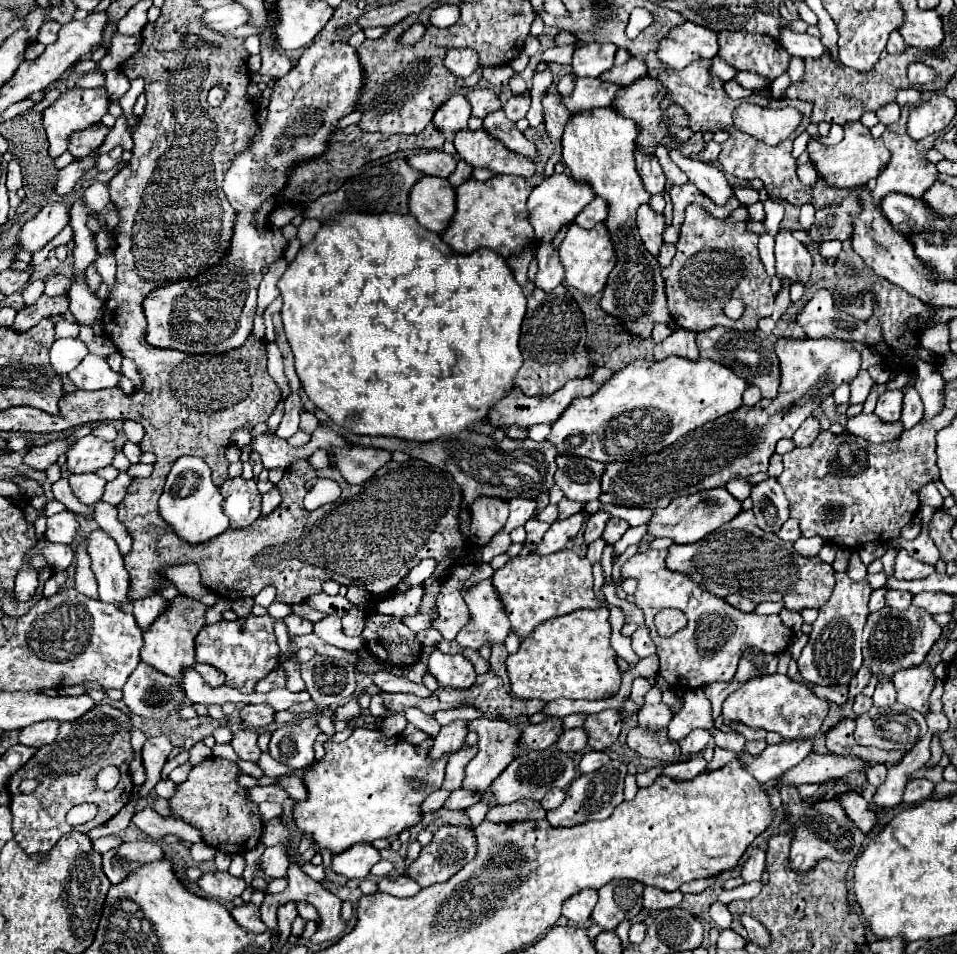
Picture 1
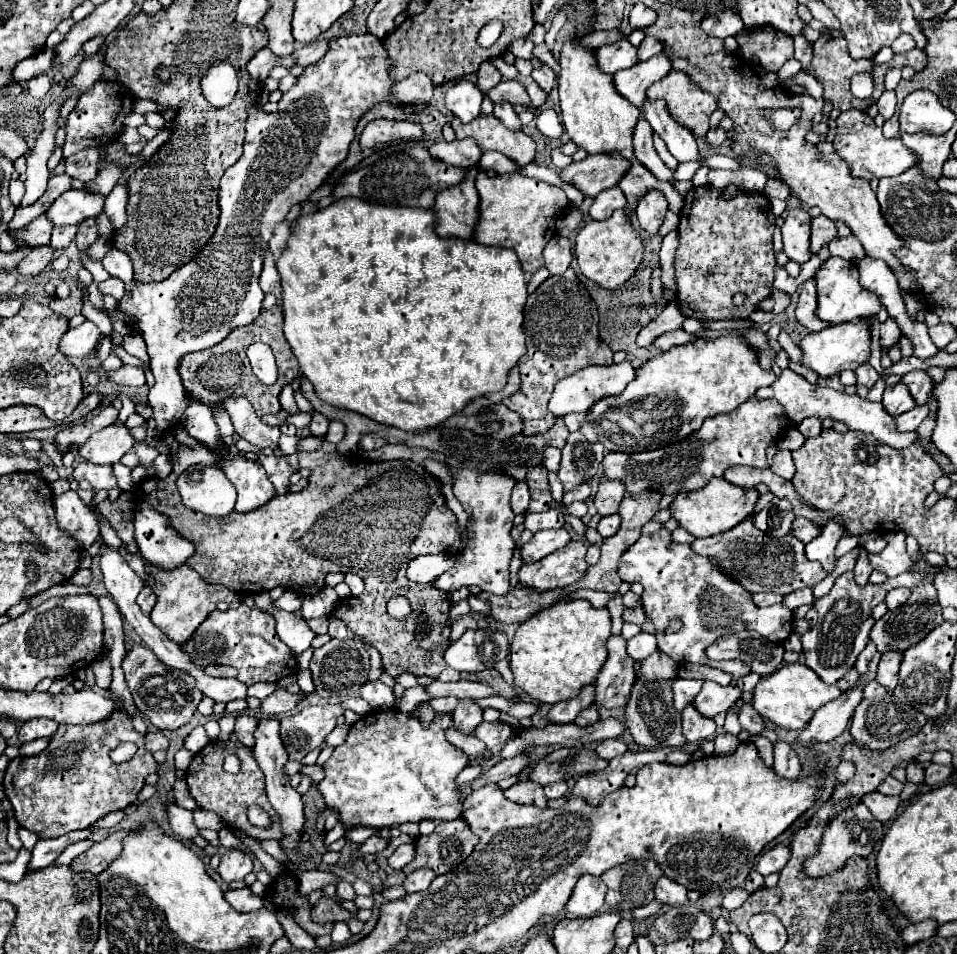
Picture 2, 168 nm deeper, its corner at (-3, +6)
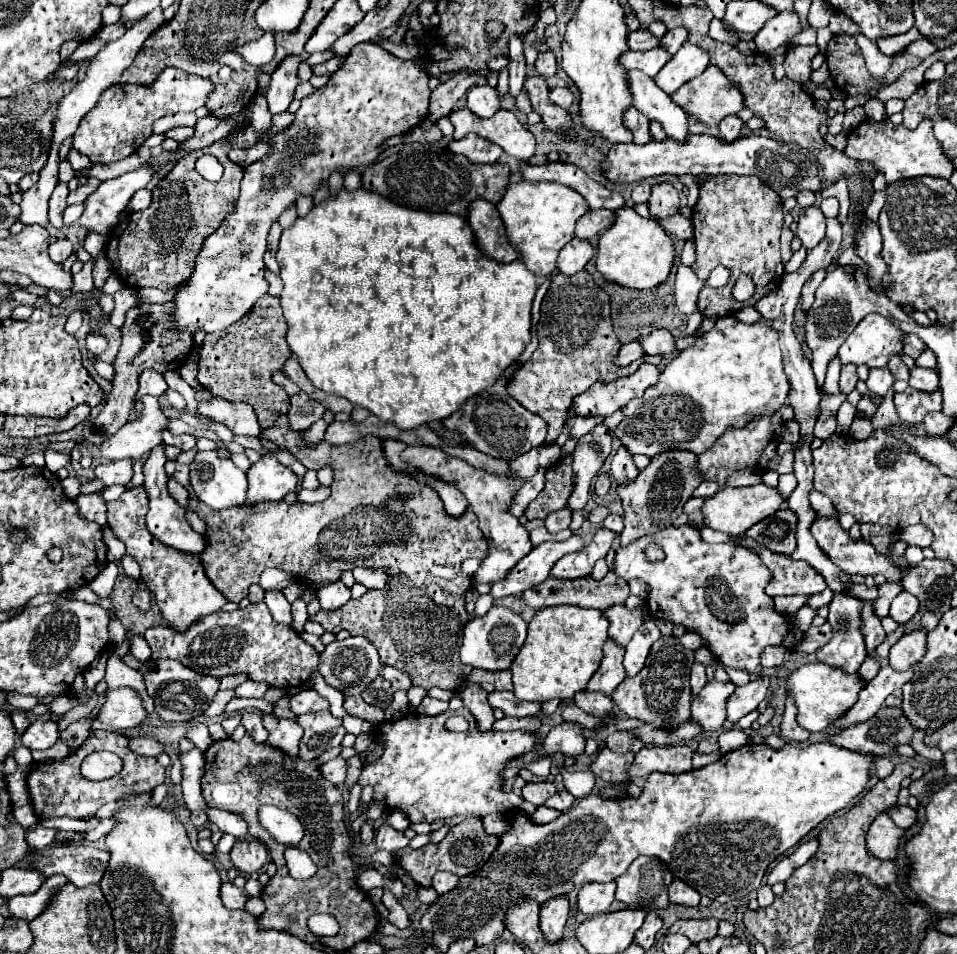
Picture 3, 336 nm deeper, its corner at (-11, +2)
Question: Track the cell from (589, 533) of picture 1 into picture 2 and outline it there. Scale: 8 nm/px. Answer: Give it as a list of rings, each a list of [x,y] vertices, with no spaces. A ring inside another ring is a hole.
[[[601,475],[601,483],[599,483],[599,491],[595,495],[595,507],[599,511],[599,515],[611,515],[617,513],[619,503],[623,499],[625,493],[625,485],[617,479],[607,479],[605,475]]]

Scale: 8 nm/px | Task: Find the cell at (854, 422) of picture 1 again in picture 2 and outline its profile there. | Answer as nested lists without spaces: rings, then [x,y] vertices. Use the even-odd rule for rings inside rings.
[[[921,405],[921,407],[915,407],[899,417],[895,417],[895,423],[897,423],[897,429],[903,429],[903,431],[915,431],[923,419],[929,417],[929,405]]]

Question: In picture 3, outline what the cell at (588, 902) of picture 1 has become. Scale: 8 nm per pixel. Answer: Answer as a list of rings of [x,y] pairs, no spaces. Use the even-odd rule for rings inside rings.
[[[585,883],[579,889],[579,911],[583,915],[607,913],[615,899],[615,883]]]

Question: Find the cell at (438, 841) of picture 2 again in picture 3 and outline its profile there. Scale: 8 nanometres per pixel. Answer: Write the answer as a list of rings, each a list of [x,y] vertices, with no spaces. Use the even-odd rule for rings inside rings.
[[[467,817],[461,823],[453,825],[441,843],[427,843],[421,849],[405,847],[405,849],[399,849],[397,853],[393,853],[393,857],[413,877],[413,881],[417,885],[429,887],[431,877],[437,871],[449,871],[449,873],[455,873],[455,875],[463,877],[463,875],[469,875],[469,873],[481,869],[481,865],[489,859],[489,855],[493,853],[497,843],[499,841],[497,841],[495,835],[487,835],[479,817]]]

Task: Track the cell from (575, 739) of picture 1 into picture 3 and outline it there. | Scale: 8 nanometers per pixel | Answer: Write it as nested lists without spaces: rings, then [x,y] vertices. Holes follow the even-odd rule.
[[[579,691],[575,697],[577,707],[581,707],[585,713],[593,715],[593,717],[605,717],[607,713],[613,711],[613,701],[611,697],[605,697],[601,693],[587,693],[587,691]]]

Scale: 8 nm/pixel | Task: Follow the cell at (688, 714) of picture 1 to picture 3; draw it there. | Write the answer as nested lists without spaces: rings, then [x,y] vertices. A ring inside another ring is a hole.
[[[759,675],[751,683],[735,687],[731,697],[727,699],[727,719],[737,723],[743,715],[747,715],[749,711],[755,711],[757,705],[767,695],[767,685],[769,685],[769,677]]]

